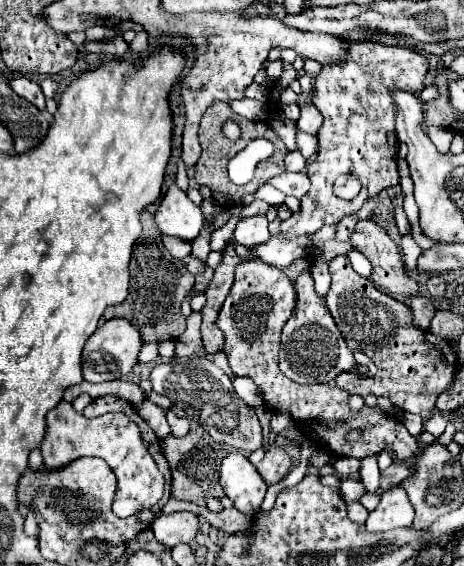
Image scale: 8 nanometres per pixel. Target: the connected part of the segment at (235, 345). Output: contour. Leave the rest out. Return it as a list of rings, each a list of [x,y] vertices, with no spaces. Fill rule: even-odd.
[[[242,261],[236,267],[232,291],[228,293],[228,299],[224,301],[216,319],[220,331],[224,331],[224,353],[234,375],[250,377],[262,391],[264,405],[270,411],[288,413],[294,423],[304,423],[308,429],[306,435],[316,445],[320,445],[318,449],[334,457],[364,459],[364,455],[380,455],[382,451],[390,451],[398,461],[410,459],[420,449],[420,445],[400,419],[384,413],[380,407],[370,405],[364,405],[360,411],[352,411],[348,405],[350,393],[346,389],[328,387],[326,383],[300,385],[284,377],[278,367],[280,333],[286,319],[294,315],[294,309],[296,289],[284,271],[264,261]],[[350,431],[360,431],[360,439],[348,441]]]

